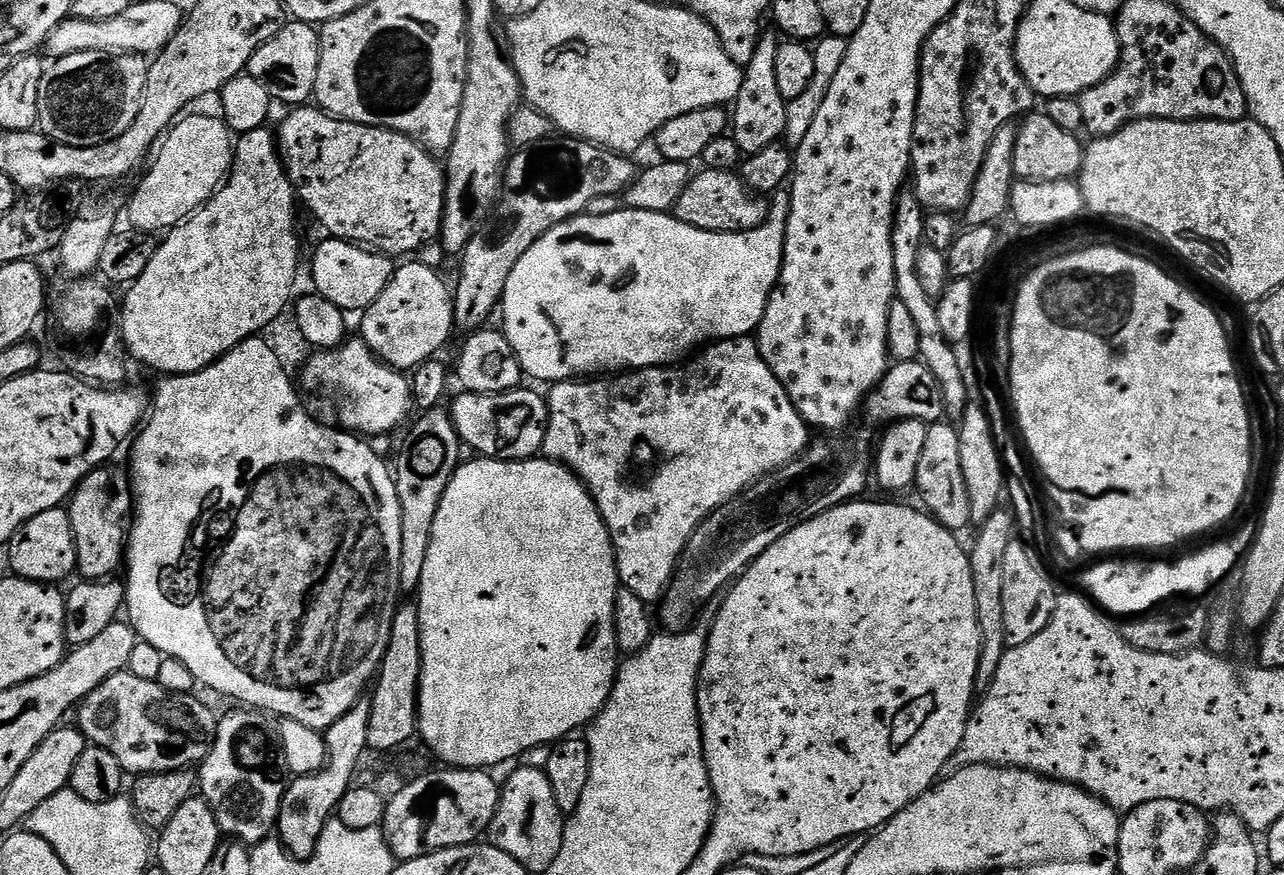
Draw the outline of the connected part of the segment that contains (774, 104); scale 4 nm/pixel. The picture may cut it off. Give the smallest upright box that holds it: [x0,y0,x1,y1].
[730,34,788,157]

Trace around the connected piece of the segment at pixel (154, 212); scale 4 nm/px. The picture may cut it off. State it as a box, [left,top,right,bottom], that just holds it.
[128,114,234,234]

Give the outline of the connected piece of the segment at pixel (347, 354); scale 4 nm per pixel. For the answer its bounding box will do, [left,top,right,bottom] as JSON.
[302,338,413,437]

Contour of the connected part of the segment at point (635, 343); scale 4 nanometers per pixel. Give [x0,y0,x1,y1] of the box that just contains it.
[502,191,790,382]

